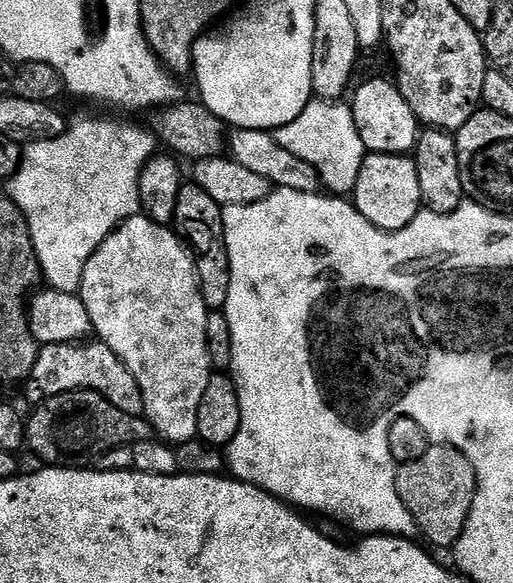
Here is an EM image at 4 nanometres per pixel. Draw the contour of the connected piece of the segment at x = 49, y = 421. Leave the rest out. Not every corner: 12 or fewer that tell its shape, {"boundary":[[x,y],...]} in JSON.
{"boundary":[[99,391],[31,408],[27,450],[84,469],[153,438],[143,414]]}

